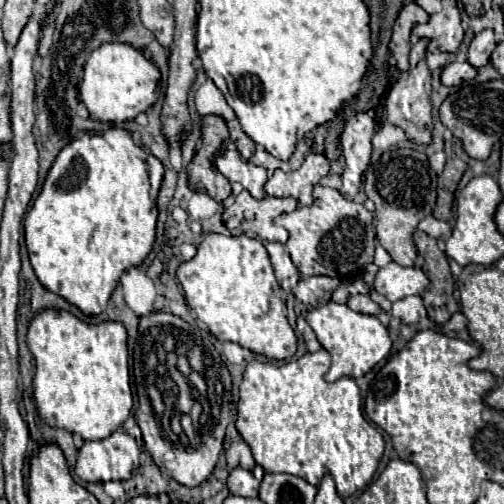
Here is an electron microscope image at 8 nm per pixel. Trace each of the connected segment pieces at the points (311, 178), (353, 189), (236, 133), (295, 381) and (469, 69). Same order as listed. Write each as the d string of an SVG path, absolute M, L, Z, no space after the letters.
M309 154L299 170L283 172L275 170L275 174L267 180L265 192L269 196L285 198L291 196L299 200L303 206L309 206L313 202L311 190L323 176L329 174L329 160L323 154Z
M359 112L355 114L343 130L340 137L340 145L343 156L345 156L345 170L341 174L343 186L339 192L347 198L353 200L359 192L363 172L369 164L371 158L371 138L375 134L375 122L369 114Z
M231 120L227 126L229 126L229 132L231 132L231 140L235 142L241 158L249 160L253 156L253 152L255 152L255 142L241 130L239 120Z
M327 350L305 354L293 362L249 362L239 386L237 404L237 430L241 438L249 444L253 458L265 472L283 472L307 480L311 486L319 486L325 474L331 474L337 486L337 494L347 498L357 490L363 490L379 466L385 450L385 440L377 428L373 428L361 412L361 396L353 378L339 378L337 382L325 382L325 372L329 370L331 356Z
M451 62L443 68L441 72L441 82L445 86L459 86L461 82L467 82L467 80L473 80L477 76L477 70L469 64L469 62Z

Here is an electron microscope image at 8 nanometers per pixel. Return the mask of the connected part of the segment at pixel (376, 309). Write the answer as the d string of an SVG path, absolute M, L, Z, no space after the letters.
M353 294L353 296L349 296L347 306L349 306L351 310L355 310L355 312L371 314L371 316L377 316L379 312L383 312L379 304L375 304L369 296L363 296L363 294Z

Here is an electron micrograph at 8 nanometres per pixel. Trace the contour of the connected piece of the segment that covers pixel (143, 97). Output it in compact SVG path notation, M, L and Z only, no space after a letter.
M101 44L89 54L85 62L85 76L79 86L79 100L87 106L91 118L121 124L133 120L139 112L145 112L159 98L159 68L133 44Z

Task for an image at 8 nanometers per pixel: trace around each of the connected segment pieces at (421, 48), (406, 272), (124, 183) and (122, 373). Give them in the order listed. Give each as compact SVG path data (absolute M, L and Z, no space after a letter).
M421 38L412 46L409 56L410 68L407 72L400 73L398 80L391 86L385 110L387 110L387 122L393 126L403 128L407 138L415 144L429 144L431 142L431 72L426 62L426 49L429 44L427 38Z
M389 262L387 266L379 268L375 276L373 288L385 296L389 302L401 300L409 294L423 294L429 280L419 268L405 268L395 262Z
M111 126L103 132L83 132L81 138L69 142L59 152L39 196L23 220L31 266L47 290L63 296L85 314L103 312L119 276L127 268L143 264L155 242L157 206L155 198L151 198L151 170L163 170L161 162L147 148L137 146L131 132L121 126Z
M45 308L29 322L27 346L35 356L35 400L49 426L65 428L83 440L101 440L131 414L127 330L121 322L89 324L67 310Z

